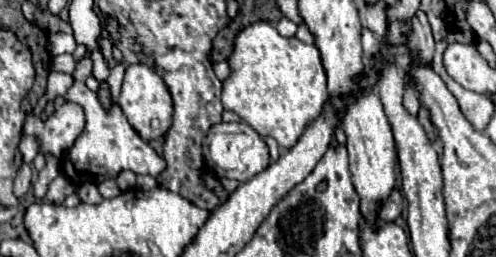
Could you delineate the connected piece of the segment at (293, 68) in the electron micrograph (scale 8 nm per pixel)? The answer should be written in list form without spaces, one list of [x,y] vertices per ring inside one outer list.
[[[267,21],[245,27],[233,41],[229,55],[231,73],[223,81],[223,107],[237,113],[261,137],[273,137],[279,147],[291,149],[307,125],[315,121],[329,99],[327,77],[315,45],[305,45],[297,37],[281,37]]]

